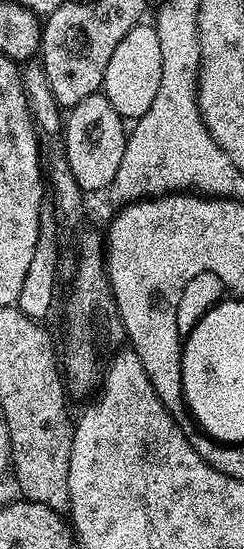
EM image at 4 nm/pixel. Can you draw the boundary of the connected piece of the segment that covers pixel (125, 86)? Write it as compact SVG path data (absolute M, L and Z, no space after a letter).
M138 21L129 24L120 41L114 43L102 68L103 95L117 109L119 116L128 119L143 115L154 100L154 78L160 65L160 49L155 28Z

